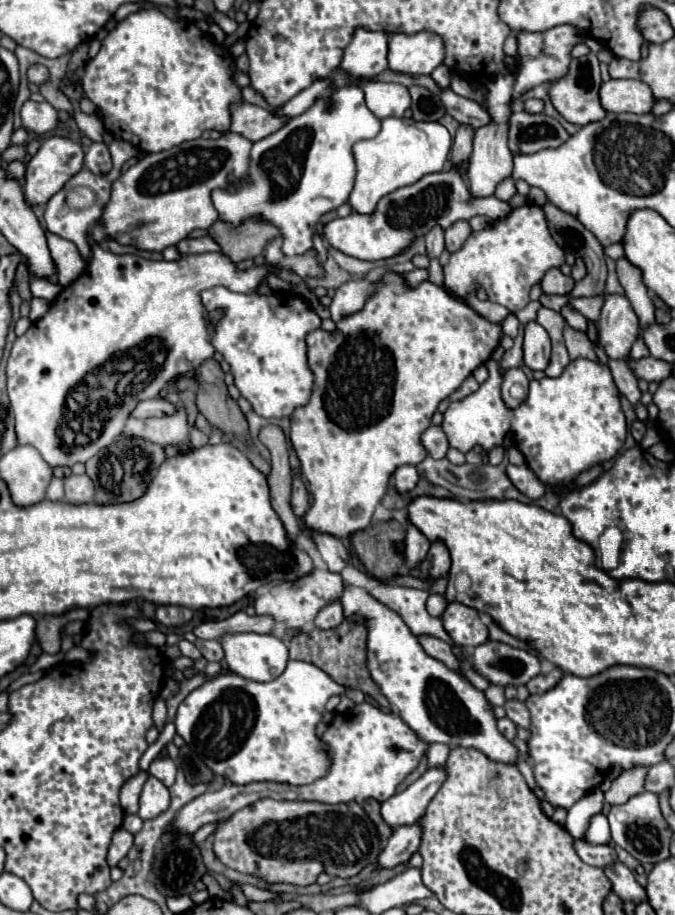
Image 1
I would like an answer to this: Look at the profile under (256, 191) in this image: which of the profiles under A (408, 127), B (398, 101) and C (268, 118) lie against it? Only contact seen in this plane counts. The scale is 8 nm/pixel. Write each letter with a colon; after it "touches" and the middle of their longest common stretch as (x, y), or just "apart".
A: touches (355, 160)
B: touches (368, 106)
C: touches (273, 132)

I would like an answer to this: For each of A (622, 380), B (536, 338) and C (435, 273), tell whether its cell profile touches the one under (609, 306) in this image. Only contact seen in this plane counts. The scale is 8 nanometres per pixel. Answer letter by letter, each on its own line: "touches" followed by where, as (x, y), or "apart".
A: touches (616, 358)
B: apart
C: apart

